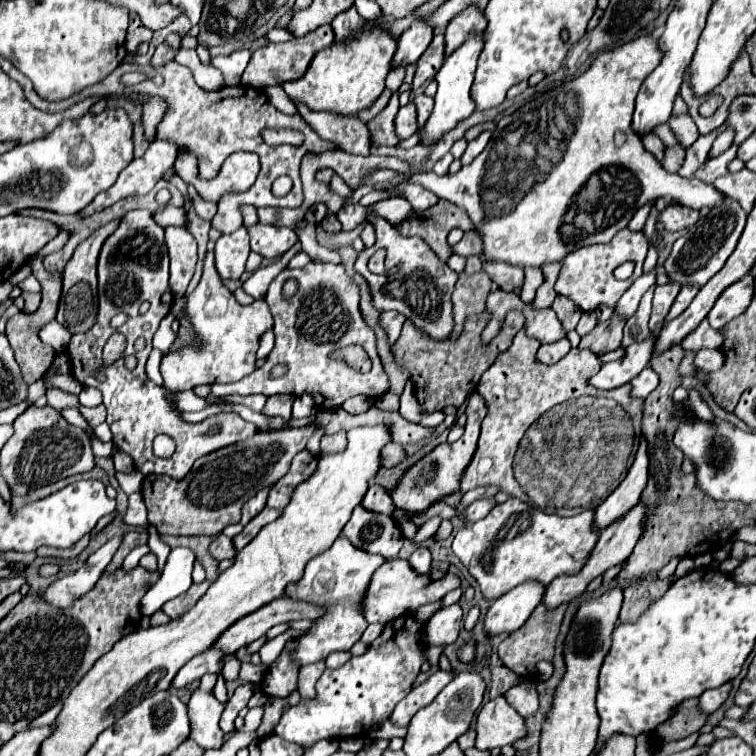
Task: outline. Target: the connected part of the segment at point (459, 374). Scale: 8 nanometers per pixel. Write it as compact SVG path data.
M480 313L480 315L470 315L466 319L464 325L464 333L460 335L458 341L432 341L426 335L420 335L420 331L416 331L416 327L412 327L412 323L404 323L400 339L394 343L392 353L394 353L394 361L406 369L416 385L416 399L422 407L424 413L432 413L438 409L444 409L448 405L456 405L460 407L466 399L466 395L478 385L482 373L494 363L496 353L504 351L504 347L508 347L508 343L512 343L514 335L522 329L524 319L520 319L520 315L508 315L508 323L504 323L504 333L500 333L488 347L484 347L480 343L480 333L484 329L484 323L488 321L488 313Z

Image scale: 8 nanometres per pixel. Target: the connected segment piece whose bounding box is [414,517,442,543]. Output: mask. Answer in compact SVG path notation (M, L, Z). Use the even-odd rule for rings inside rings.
M434 517L434 519L430 519L430 521L426 521L424 525L420 525L420 529L418 529L418 535L414 537L414 543L422 543L422 541L426 541L426 539L430 539L434 533L436 533L436 529L438 529L438 525L440 525L440 521L442 519L438 519L438 517Z

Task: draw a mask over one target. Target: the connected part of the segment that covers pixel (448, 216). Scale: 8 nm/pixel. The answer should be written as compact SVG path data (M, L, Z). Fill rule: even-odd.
M438 199L436 205L432 205L430 209L412 215L410 219L406 219L404 223L394 225L398 229L400 235L410 237L410 235L418 235L422 237L442 261L448 261L448 257L452 255L452 249L448 245L448 233L452 227L460 227L462 231L470 231L470 219L468 215L464 215L464 209L456 207L450 201Z

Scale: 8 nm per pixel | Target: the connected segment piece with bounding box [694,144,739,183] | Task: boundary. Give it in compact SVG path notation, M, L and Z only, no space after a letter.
M732 144L722 155L711 160L708 159L702 167L694 173L694 177L698 177L698 179L704 181L704 183L714 183L714 179L718 179L720 175L726 175L728 173L728 164L736 157L738 147L738 145Z

